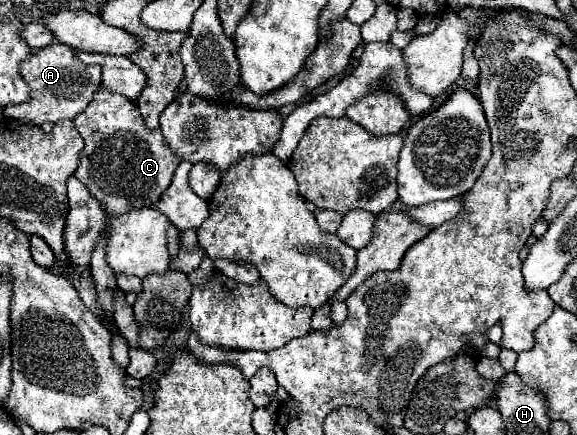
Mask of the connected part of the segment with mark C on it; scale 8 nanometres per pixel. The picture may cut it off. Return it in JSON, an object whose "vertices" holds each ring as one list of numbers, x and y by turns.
{"vertices":[[99,89,93,101,87,105,87,109,79,113,73,123,77,125,81,137,85,139,85,147,79,155,79,167,75,171,75,177,101,203,107,215,105,229,91,257,91,275,97,285,101,309,113,313,113,289,117,285,115,285,115,273,113,269,109,269,105,261,109,225,117,215,129,213,131,209,155,207,161,201,161,195,169,189,173,173,181,159,169,149,159,129,151,131,145,127,137,105,129,101,125,95]]}

